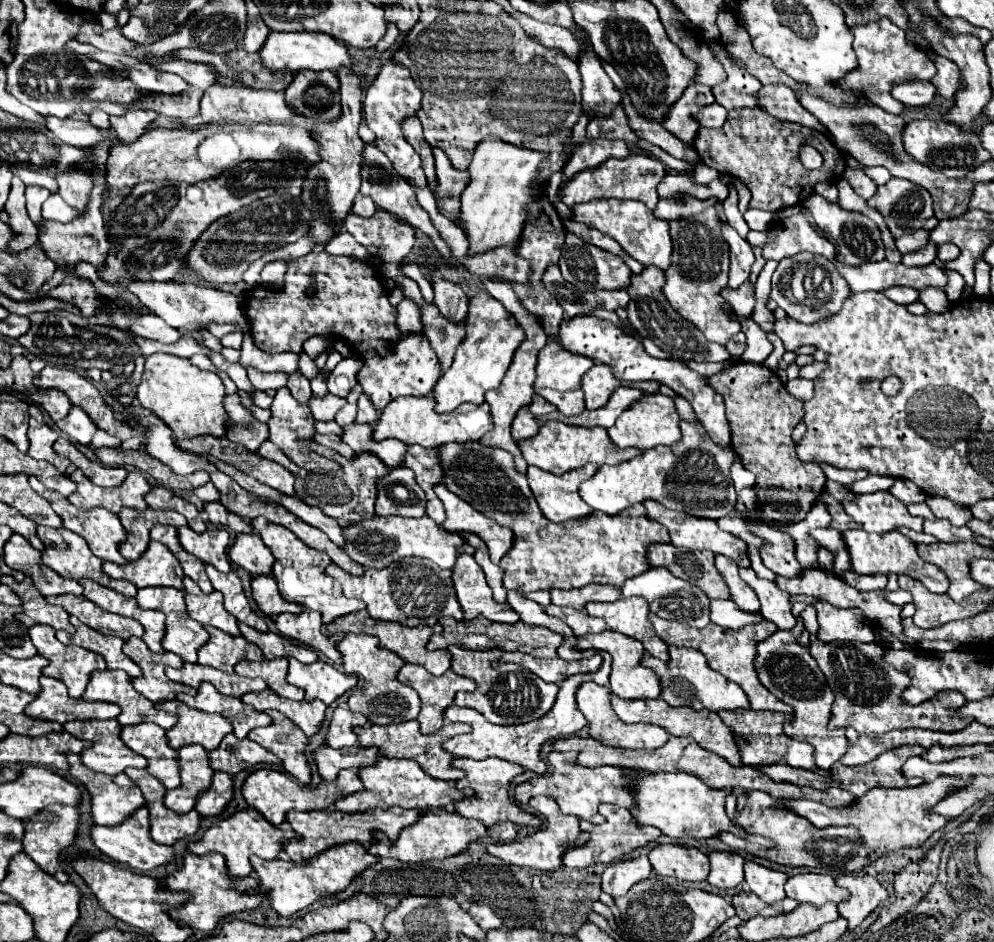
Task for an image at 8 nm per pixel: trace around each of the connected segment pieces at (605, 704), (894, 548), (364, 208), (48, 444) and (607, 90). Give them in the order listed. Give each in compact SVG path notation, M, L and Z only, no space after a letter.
M593 681L583 683L579 687L579 691L577 691L577 705L579 705L579 711L585 715L585 719L589 721L589 735L593 739L599 739L605 745L621 747L621 749L659 749L671 737L667 731L663 731L657 725L643 725L643 723L625 725L615 715L613 707L611 707L611 691L609 691L609 687L601 687L601 685L593 683Z
M845 531L843 537L851 553L853 571L859 575L877 575L877 573L911 575L913 579L921 581L929 591L935 591L935 593L945 593L949 587L947 575L943 575L943 571L937 569L935 565L925 563L917 553L917 543L901 535L899 531L891 531L889 535L875 535L875 533L865 533L865 531Z
M363 195L355 197L355 205L353 205L353 213L355 215L371 217L371 215L375 215L375 211L377 211L377 207L375 207L375 203L369 197L363 197Z
M29 405L29 451L27 455L33 459L49 461L57 471L65 471L71 461L53 451L53 443L57 441L57 433L45 423L45 417L37 405Z
M589 41L585 51L579 53L579 71L583 77L583 109L587 111L587 107L595 107L599 117L609 117L621 101L621 93L605 73Z

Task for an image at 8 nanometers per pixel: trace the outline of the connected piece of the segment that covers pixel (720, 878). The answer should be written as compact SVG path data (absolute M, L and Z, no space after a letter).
M713 851L709 853L711 873L707 881L719 889L733 889L743 883L743 863L745 857L739 853L727 851Z

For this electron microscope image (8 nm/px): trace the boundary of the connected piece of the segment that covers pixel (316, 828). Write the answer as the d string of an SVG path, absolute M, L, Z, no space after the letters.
M391 807L387 811L365 811L357 815L347 815L341 811L309 811L309 813L291 811L287 815L287 823L291 823L293 831L299 837L303 837L307 843L317 847L319 851L325 851L341 843L357 843L357 841L369 847L375 841L375 833L379 831L387 835L387 839L395 841L395 837L399 837L399 831L415 823L423 813L425 813L423 809L399 809L399 807Z

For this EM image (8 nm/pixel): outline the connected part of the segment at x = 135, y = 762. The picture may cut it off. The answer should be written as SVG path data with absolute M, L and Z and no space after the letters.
M117 719L109 721L69 721L63 725L67 733L93 741L93 747L81 753L83 763L105 775L119 775L127 767L147 767L147 759L125 747L121 741L121 725Z

